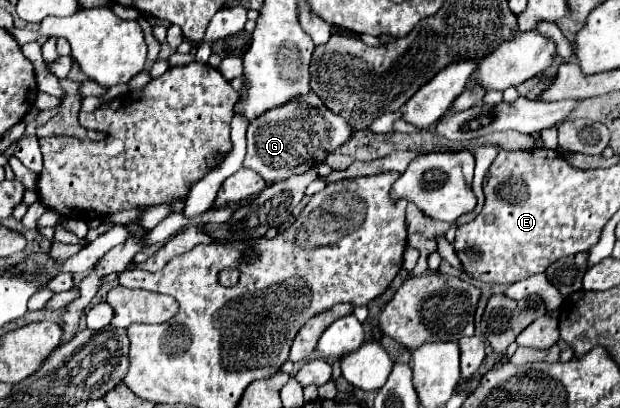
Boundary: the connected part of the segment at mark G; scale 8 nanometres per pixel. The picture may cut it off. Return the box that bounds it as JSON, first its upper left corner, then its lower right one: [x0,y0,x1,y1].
[243,93,349,181]

